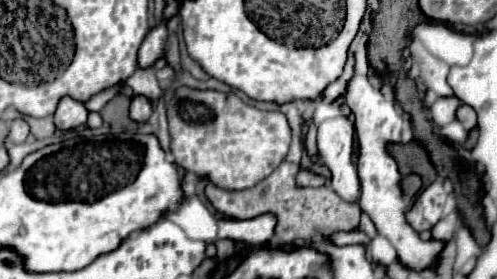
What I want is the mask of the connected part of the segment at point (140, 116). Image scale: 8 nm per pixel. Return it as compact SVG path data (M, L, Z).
M135 95L135 97L131 99L129 117L131 117L133 121L137 121L137 123L147 121L147 119L151 117L151 111L153 111L153 107L151 107L151 103L149 103L147 97L143 97L143 95Z

